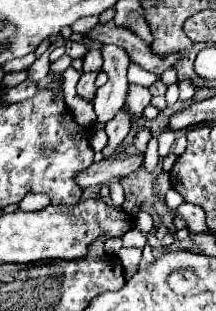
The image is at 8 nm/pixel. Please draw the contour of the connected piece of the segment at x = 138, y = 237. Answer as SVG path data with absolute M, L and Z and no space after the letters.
M132 228L130 232L126 232L124 236L122 236L122 246L124 248L144 248L144 246L140 246L140 242L144 242L144 246L146 246L146 234L144 232L140 232L138 228Z

